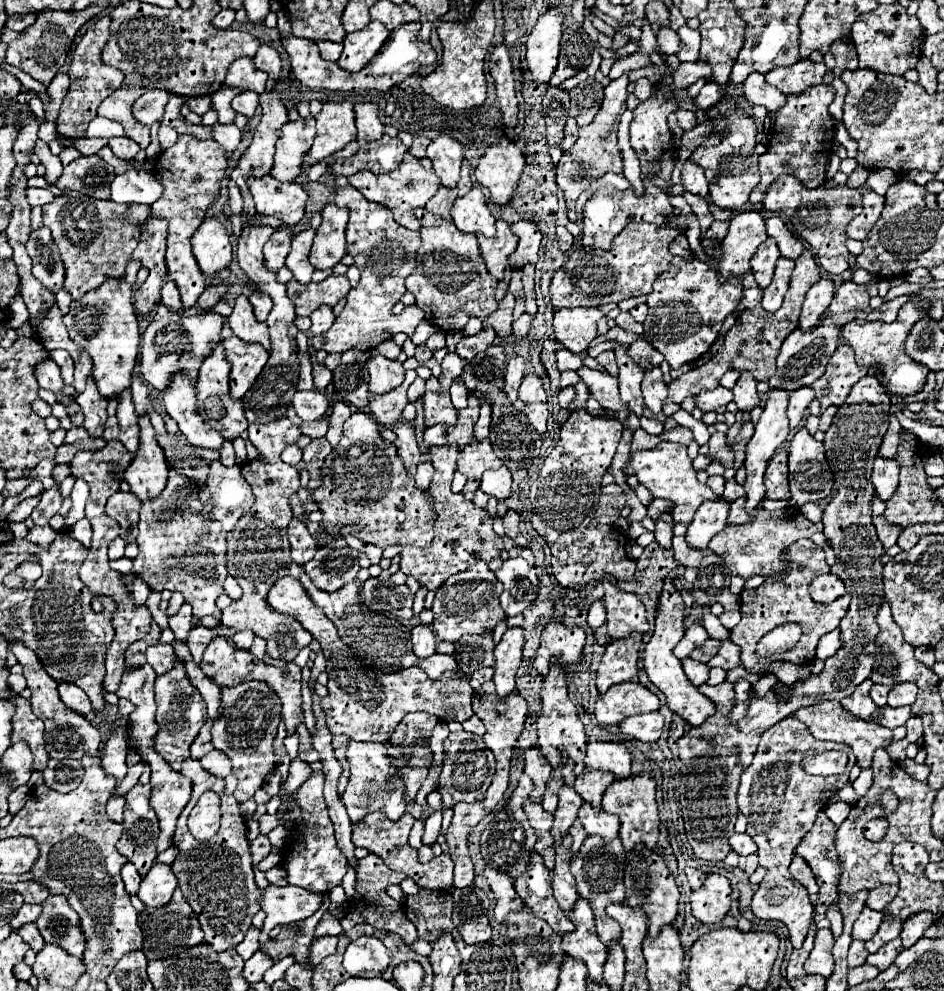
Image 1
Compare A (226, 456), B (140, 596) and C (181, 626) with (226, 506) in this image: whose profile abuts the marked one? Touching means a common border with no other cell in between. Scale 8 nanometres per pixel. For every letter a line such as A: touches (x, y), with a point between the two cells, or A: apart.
A: touches (226, 465)
B: touches (143, 581)
C: touches (190, 606)

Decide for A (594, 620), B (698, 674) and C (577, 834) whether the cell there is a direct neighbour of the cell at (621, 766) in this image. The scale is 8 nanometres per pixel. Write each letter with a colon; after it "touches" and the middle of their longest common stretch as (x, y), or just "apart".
A: apart
B: apart
C: apart

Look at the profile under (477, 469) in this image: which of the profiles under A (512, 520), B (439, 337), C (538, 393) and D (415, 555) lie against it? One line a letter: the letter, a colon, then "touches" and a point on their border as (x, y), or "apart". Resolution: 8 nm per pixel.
A: apart
B: apart
C: apart
D: touches (457, 459)

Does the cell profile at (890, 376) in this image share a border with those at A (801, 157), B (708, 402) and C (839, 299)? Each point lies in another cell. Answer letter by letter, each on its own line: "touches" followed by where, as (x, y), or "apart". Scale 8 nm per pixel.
A: apart
B: apart
C: touches (871, 321)

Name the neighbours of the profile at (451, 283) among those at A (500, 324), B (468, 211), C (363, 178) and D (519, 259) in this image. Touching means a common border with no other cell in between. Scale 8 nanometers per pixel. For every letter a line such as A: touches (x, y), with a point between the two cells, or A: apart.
A: touches (493, 312)
B: touches (462, 231)
C: touches (417, 218)
D: apart

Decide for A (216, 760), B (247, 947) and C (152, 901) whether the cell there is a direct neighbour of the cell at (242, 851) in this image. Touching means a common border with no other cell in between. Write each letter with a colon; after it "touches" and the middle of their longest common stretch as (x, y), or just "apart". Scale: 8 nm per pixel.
A: touches (208, 771)
B: touches (243, 938)
C: touches (175, 876)

